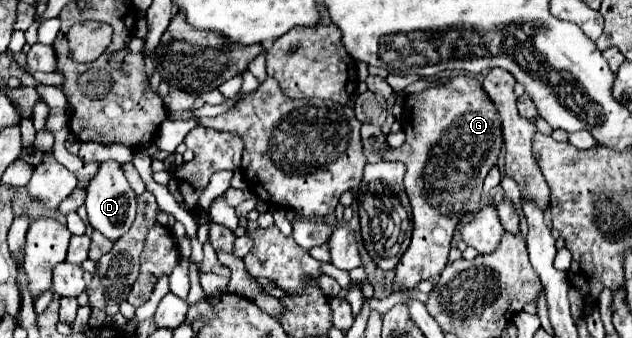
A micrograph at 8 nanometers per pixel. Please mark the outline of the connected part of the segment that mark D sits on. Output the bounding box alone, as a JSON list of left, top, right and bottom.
[87,161,137,241]

